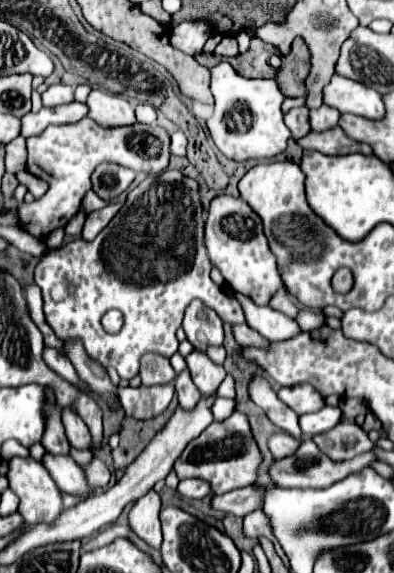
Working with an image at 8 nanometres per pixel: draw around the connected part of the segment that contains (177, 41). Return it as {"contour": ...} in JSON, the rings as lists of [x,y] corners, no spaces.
{"contour":[[[205,20],[181,22],[171,28],[169,42],[173,48],[177,48],[189,56],[195,56],[203,50],[203,44],[211,36],[211,32],[213,32],[211,22],[205,22]]]}

